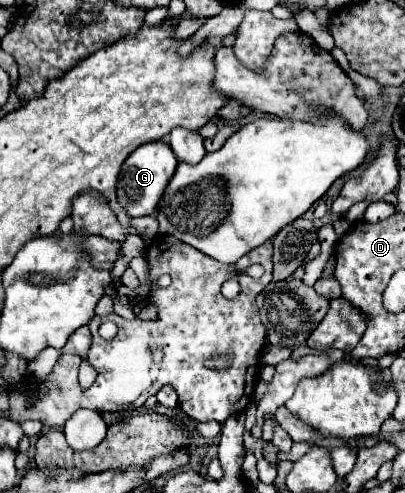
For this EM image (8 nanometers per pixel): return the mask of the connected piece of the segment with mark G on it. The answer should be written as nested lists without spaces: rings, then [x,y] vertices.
[[[153,140],[153,142],[141,144],[135,152],[131,152],[131,156],[123,162],[123,168],[119,174],[119,184],[117,184],[119,204],[127,210],[127,214],[131,218],[147,216],[147,214],[155,212],[155,206],[157,206],[159,198],[163,196],[163,190],[165,190],[167,182],[171,180],[171,174],[175,172],[177,164],[179,162],[175,158],[171,146],[163,140]]]

